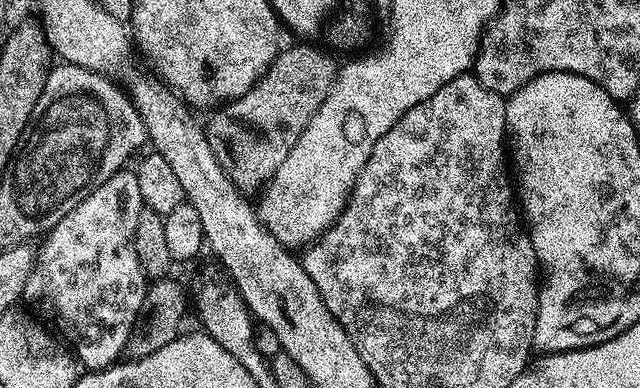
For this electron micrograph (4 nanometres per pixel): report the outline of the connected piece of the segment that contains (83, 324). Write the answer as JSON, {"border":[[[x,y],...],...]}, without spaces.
{"border":[[[119,168],[114,172],[116,174],[109,175],[92,194],[84,193],[82,197],[64,213],[63,219],[60,220],[52,230],[47,231],[45,237],[42,239],[42,242],[44,241],[43,247],[41,245],[38,247],[35,255],[35,267],[29,276],[29,280],[25,284],[22,297],[22,301],[24,303],[28,302],[28,304],[32,306],[30,309],[34,311],[40,319],[48,318],[49,321],[55,322],[56,328],[60,330],[58,333],[65,339],[66,345],[73,351],[76,359],[91,372],[106,370],[107,367],[116,365],[116,363],[120,361],[119,353],[124,353],[124,351],[127,350],[127,342],[131,339],[131,334],[135,331],[135,323],[140,319],[141,304],[145,300],[145,292],[149,285],[147,273],[141,268],[141,264],[137,260],[137,248],[135,247],[137,216],[141,216],[144,207],[141,187],[137,185],[137,176],[135,175],[134,169]]]}

